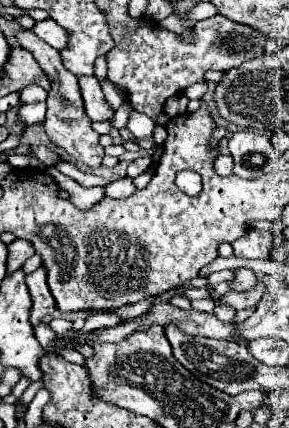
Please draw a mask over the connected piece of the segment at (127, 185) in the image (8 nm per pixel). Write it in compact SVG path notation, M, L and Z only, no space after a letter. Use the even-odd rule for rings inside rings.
M130 177L114 181L114 183L110 183L110 185L104 187L104 195L110 197L110 199L124 199L124 197L130 197L134 191L136 191L136 187L132 185Z

